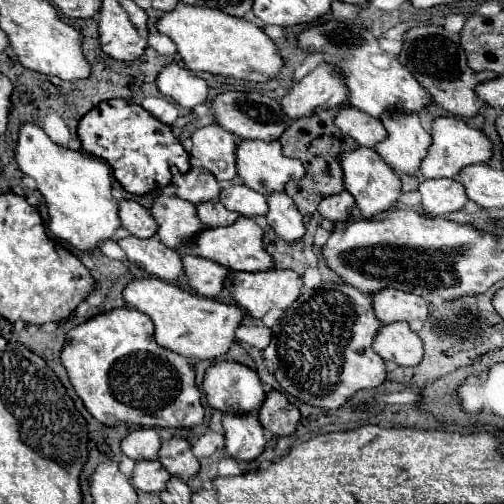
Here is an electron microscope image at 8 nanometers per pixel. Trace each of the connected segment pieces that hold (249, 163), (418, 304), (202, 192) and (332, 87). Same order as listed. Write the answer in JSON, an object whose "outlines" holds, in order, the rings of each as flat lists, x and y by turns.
{"outlines":[[[242,139,236,147,236,171,238,177,244,181,246,187,270,195,274,191,282,191,284,185,290,179,298,179,304,175,304,167,300,165,298,159,288,159,282,155,280,143,274,141,252,141,252,139]],[[394,287,380,289,372,293,372,307,376,317,382,323,392,321,412,321,412,319,426,319,428,317,428,303,410,293,410,291,398,291]],[[190,167,188,173,176,173,172,177,172,187,176,195,194,205,202,201,212,201,220,193,220,183,206,169]],[[320,63,302,81,294,83,294,87,280,99,282,111,290,121,342,103,346,103,346,85,342,85,342,79,326,63]]]}

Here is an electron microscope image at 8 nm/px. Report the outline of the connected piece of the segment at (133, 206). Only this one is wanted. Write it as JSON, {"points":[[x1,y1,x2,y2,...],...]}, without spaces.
{"points":[[118,201,118,217,122,221,122,227,138,239,150,239,158,231,158,225,152,219,150,211,136,201]]}

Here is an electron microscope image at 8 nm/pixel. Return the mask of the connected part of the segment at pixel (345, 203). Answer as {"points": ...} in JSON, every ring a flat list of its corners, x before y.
{"points":[[348,191,328,195,318,205,320,215,330,219,330,221,346,221,352,209,354,209,354,197]]}

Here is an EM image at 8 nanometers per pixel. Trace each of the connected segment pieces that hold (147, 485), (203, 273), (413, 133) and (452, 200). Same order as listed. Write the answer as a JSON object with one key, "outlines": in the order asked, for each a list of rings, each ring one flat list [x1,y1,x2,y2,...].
{"outlines":[[[140,459,134,465,134,473,132,473,132,485,136,489,148,491,148,493,158,493,166,487,166,481,170,479,170,473,166,469,162,469,162,465,152,459]],[[190,253,182,255,182,265,184,265,184,275,188,277,188,285,198,295,216,297,222,291,224,279,228,275,228,269,224,269,222,265]],[[392,111,380,117,382,125,388,131,386,141,374,145,378,155,400,173,416,175,420,161,428,153,430,133,422,127,420,117,416,113]],[[424,179,418,185,422,207,428,215,442,215,458,211,468,201,464,187,456,179]]]}

